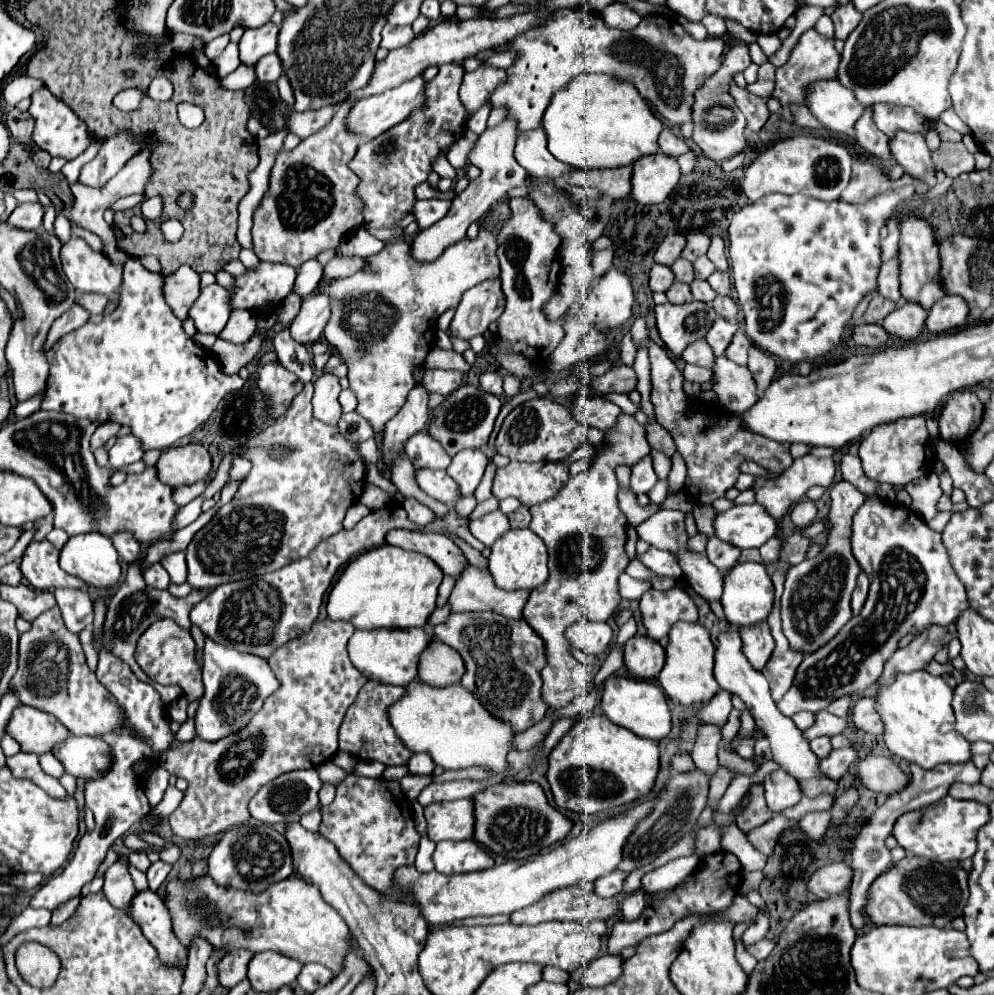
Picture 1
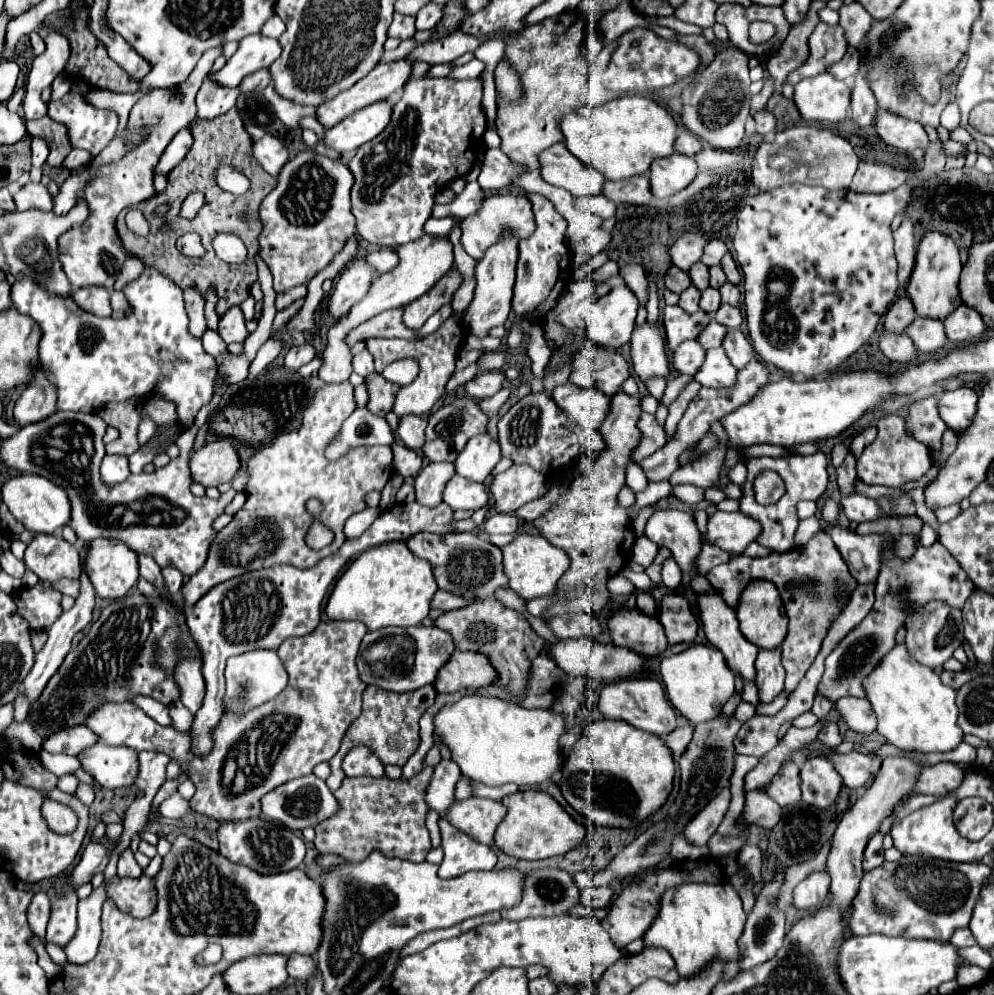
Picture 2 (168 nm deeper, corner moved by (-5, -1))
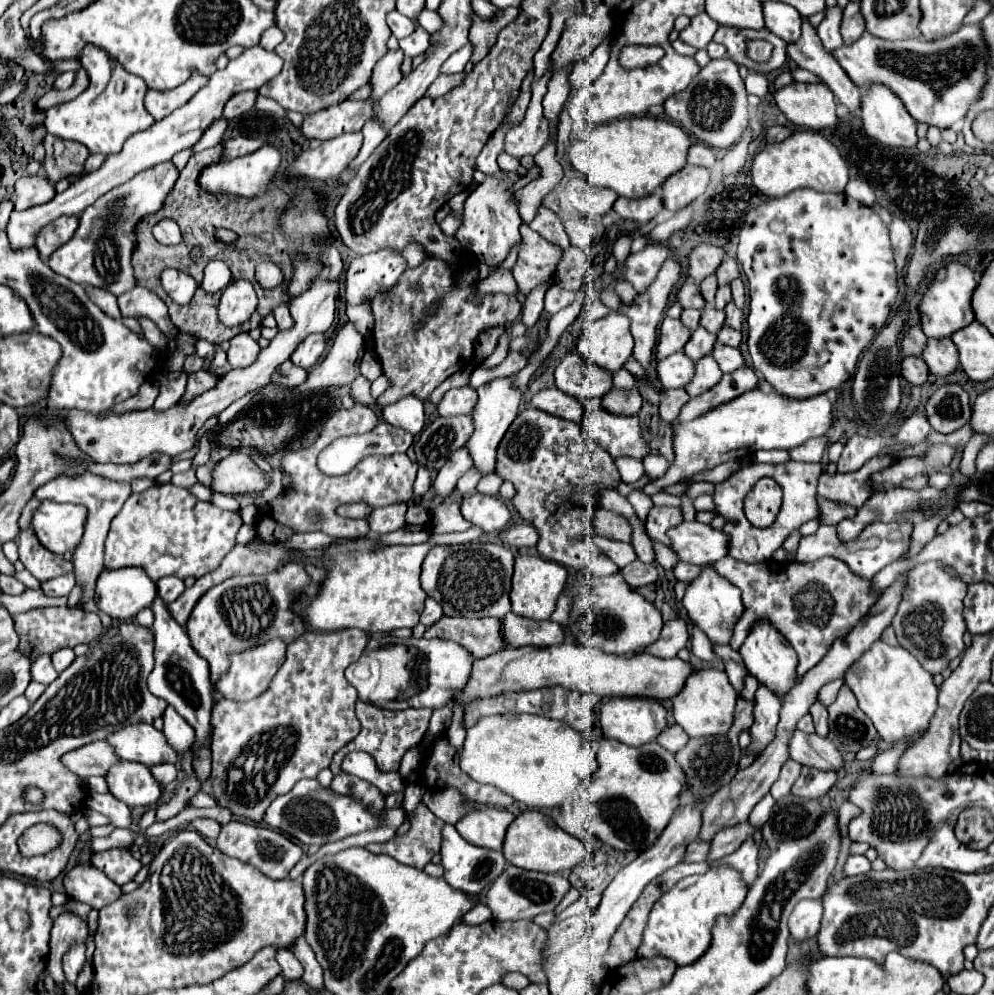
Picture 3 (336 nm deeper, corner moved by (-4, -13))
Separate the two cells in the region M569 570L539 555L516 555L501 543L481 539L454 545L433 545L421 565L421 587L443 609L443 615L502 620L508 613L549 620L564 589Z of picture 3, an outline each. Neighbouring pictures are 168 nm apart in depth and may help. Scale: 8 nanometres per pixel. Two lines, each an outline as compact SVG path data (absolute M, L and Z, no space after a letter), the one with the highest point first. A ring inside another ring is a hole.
M481 539L454 545L433 545L421 565L421 587L443 609L443 615L502 620L511 613L510 590L516 551Z
M516 555L514 572L511 580L510 601L511 613L520 617L540 620L549 620L557 605L557 596L564 589L568 580L569 570L565 565L546 560L539 555Z

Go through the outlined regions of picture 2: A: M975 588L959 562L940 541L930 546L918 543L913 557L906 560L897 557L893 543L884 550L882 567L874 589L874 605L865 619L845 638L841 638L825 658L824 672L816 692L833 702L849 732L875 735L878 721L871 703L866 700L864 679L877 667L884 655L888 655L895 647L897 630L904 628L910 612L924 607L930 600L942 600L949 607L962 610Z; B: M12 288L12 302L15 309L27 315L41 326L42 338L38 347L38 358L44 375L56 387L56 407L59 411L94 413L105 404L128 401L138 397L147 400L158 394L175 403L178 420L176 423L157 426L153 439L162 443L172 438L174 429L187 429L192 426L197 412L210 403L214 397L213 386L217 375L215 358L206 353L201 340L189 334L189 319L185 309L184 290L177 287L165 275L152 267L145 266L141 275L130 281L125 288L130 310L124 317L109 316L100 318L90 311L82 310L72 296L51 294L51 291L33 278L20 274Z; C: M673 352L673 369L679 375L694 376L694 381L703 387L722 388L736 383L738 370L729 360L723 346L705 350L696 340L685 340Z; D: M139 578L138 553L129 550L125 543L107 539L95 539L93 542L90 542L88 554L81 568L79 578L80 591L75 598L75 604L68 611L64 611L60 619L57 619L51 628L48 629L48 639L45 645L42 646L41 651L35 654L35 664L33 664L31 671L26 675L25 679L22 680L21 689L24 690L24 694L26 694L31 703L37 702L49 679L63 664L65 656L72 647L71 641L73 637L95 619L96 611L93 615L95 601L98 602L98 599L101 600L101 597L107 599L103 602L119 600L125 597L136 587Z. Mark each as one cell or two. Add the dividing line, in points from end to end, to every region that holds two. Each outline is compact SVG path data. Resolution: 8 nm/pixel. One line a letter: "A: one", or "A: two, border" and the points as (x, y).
A: two, border (865, 698), (852, 695), (841, 696), (834, 704)
B: one
C: two, border (706, 350), (704, 359), (694, 373), (694, 376)
D: two, border (83, 567), (94, 588), (97, 599)

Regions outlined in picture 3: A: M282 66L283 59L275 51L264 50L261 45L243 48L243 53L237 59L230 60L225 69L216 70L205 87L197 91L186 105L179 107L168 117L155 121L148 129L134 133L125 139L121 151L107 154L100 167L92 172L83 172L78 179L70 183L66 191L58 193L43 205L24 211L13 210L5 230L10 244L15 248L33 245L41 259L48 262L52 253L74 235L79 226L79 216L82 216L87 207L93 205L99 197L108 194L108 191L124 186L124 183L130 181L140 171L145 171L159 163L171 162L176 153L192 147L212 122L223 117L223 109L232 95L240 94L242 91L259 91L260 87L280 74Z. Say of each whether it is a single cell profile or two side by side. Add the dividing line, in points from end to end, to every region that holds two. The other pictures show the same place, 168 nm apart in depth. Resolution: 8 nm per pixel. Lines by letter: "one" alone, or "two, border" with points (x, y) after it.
A: two, border (78, 216), (64, 215), (55, 218), (36, 232), (31, 242), (32, 244)

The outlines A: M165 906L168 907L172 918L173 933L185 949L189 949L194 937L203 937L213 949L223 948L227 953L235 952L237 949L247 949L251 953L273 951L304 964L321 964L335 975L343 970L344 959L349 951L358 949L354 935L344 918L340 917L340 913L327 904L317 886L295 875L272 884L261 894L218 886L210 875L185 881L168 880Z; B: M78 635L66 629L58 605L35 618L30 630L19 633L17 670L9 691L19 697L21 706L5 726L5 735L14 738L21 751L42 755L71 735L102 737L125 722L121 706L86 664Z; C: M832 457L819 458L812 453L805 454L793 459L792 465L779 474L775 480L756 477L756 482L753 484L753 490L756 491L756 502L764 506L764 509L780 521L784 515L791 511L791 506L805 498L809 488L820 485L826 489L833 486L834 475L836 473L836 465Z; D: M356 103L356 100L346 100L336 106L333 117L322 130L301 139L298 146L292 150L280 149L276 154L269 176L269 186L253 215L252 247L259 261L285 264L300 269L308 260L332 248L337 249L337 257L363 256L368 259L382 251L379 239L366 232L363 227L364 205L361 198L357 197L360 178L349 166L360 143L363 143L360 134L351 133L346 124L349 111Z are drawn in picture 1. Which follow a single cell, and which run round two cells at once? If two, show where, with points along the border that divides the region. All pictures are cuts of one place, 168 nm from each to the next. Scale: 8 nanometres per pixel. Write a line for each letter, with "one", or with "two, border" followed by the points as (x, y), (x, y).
A: one
B: two, border (21, 705), (31, 705), (52, 714), (66, 728), (70, 735)
C: one
D: two, border (362, 227), (354, 228), (339, 243), (337, 248)

